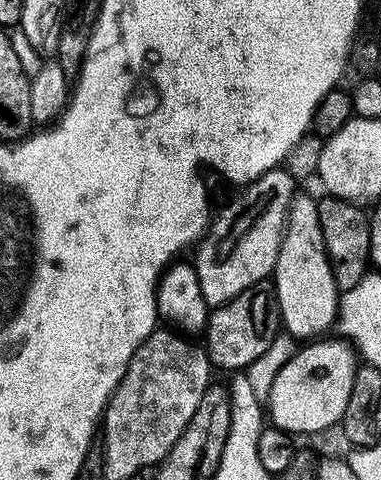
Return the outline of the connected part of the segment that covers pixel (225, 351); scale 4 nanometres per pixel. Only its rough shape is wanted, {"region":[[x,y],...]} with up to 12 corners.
{"region":[[259,284],[209,311],[204,349],[242,372],[280,333],[274,291]]}

